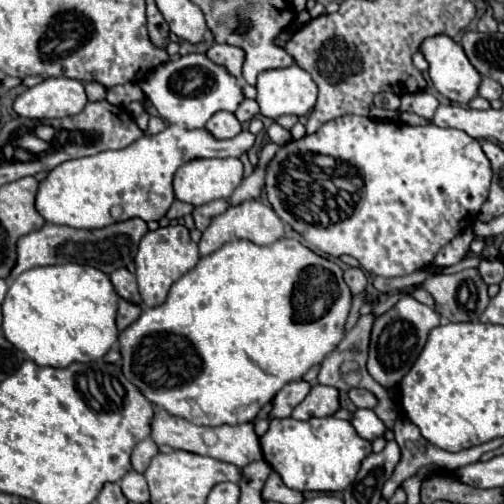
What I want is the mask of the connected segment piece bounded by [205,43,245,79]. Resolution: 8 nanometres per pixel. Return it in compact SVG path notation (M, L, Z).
M213 45L207 49L205 53L213 63L217 65L223 65L235 79L241 79L241 65L243 65L243 51L239 47L233 47L233 45Z

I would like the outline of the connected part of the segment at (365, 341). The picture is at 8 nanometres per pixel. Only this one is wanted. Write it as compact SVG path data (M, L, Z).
M363 315L359 317L357 325L343 337L343 341L337 345L335 351L331 351L331 355L327 355L321 363L321 371L319 371L319 383L323 385L331 385L335 389L353 389L353 387L363 387L363 389L369 389L371 393L377 395L379 399L379 405L377 405L377 415L379 419L387 425L387 429L393 429L393 421L397 419L397 407L391 403L387 391L375 383L375 379L371 379L371 375L367 373L365 369L365 363L367 363L367 347L369 347L369 335L371 335L371 325L373 325L373 315Z

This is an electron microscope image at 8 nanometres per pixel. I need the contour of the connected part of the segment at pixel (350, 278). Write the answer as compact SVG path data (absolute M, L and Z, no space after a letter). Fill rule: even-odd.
M351 267L351 269L345 271L345 283L349 285L351 293L357 295L357 293L361 293L365 289L367 279L365 279L365 273L359 267Z

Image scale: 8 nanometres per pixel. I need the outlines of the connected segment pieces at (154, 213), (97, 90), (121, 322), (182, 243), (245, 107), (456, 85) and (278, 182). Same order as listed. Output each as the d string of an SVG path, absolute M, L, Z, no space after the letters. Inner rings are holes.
M167 125L165 131L151 135L145 133L141 139L119 151L103 151L91 157L71 159L51 169L35 195L35 209L39 215L53 225L67 225L79 229L99 229L117 221L127 221L131 217L141 217L143 221L159 221L171 207L173 195L173 175L175 171L191 159L211 159L211 157L241 157L255 145L255 135L251 131L241 131L235 139L215 139L207 129L187 129L183 125Z
M85 83L85 91L89 101L101 101L107 95L107 87L103 87L101 83Z
M119 299L119 311L117 311L117 327L119 327L119 331L129 327L141 315L141 311L143 311L141 305L135 305L135 303L127 301L127 299Z
M167 225L167 227L159 227L155 231L149 231L139 245L137 257L135 257L135 275L137 275L137 283L139 283L139 293L141 293L141 301L145 307L155 307L161 305L171 289L171 285L185 275L187 271L191 271L199 261L199 251L197 251L197 243L191 241L189 237L189 229L185 225Z
M243 99L241 105L235 109L235 117L237 117L241 123L251 121L257 113L259 113L259 105L257 105L257 101L253 101L253 99Z
M433 35L433 37L427 37L419 45L419 51L427 59L427 63L429 63L429 79L433 81L435 89L441 95L445 95L447 99L451 99L455 103L469 103L477 95L481 75L475 71L475 67L471 67L469 59L467 59L467 55L463 55L463 47L459 43L455 43L447 35Z
M343 115L339 119L333 119L329 123L325 123L317 133L313 135L305 135L299 141L291 141L285 147L281 147L275 157L271 159L271 163L267 165L267 181L265 181L265 191L267 191L267 199L271 203L271 207L275 209L275 213L289 223L297 233L303 235L303 239L311 245L315 245L317 249L321 249L327 255L339 257L339 255L351 255L361 263L361 269L369 271L371 275L381 275L381 277L401 277L401 275L409 275L413 271L419 271L427 265L433 263L437 251L449 243L459 231L461 227L469 227L475 223L477 213L481 209L481 205L485 203L487 195L489 195L489 187L491 187L491 163L487 159L487 155L481 149L481 143L477 139L471 139L467 133L459 131L459 129L445 129L445 127L437 127L435 123L427 123L423 127L411 127L405 123L391 123L391 121L375 121L371 117L359 117L359 115Z

